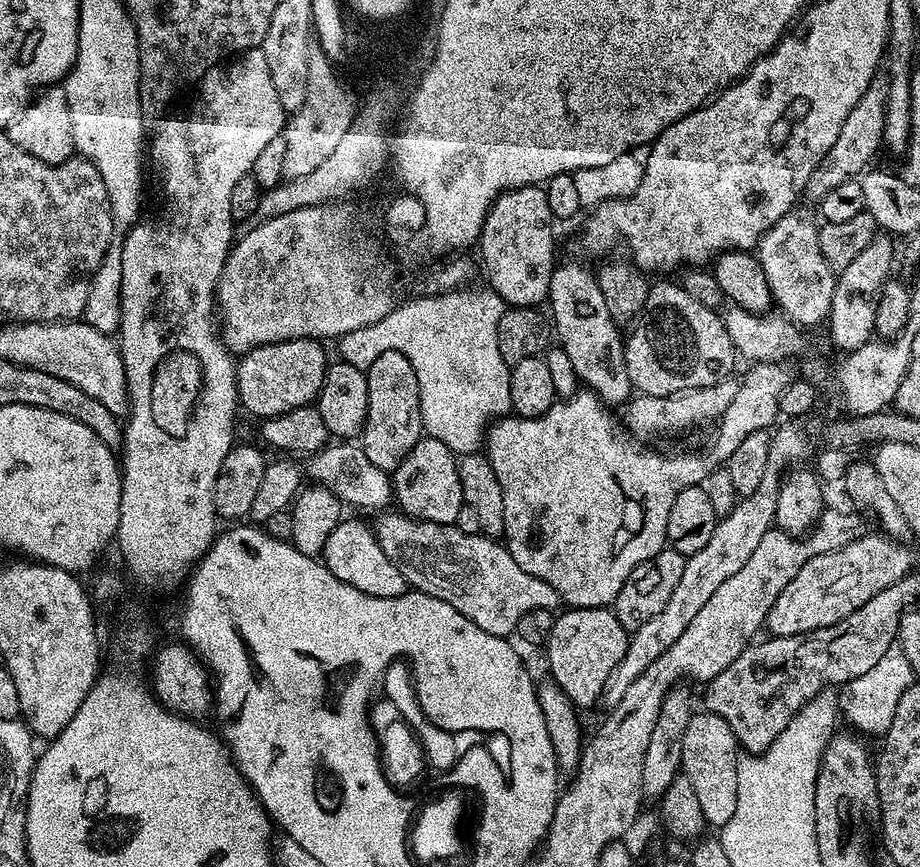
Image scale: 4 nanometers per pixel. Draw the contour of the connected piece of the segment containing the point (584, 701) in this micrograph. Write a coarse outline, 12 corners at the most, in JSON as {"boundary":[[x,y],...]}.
{"boundary":[[608,608],[551,621],[548,666],[577,709],[601,703],[630,634]]}

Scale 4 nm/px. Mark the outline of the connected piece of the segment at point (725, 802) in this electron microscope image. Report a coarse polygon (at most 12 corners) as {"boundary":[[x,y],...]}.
{"boundary":[[693,713],[681,769],[707,825],[737,809],[739,740],[722,717]]}

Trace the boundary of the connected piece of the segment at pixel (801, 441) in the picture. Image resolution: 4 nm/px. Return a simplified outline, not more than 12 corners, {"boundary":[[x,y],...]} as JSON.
{"boundary":[[784,422],[772,432],[754,494],[717,519],[697,551],[754,554],[773,527],[781,483],[807,461],[808,436]]}

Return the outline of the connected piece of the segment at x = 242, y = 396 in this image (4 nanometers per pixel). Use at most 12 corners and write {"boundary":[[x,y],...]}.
{"boundary":[[319,339],[239,357],[236,395],[259,418],[312,404],[329,357]]}

